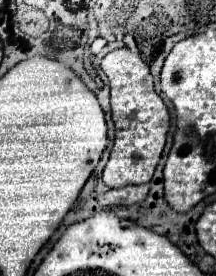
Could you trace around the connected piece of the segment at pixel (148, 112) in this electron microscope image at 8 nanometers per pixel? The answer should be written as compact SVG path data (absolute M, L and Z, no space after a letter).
M118 48L104 56L100 68L110 80L112 120L116 124L116 140L110 160L102 172L102 180L110 188L150 182L160 162L162 150L166 146L166 134L170 130L168 106L156 94L150 68L138 52L132 52L128 48Z

